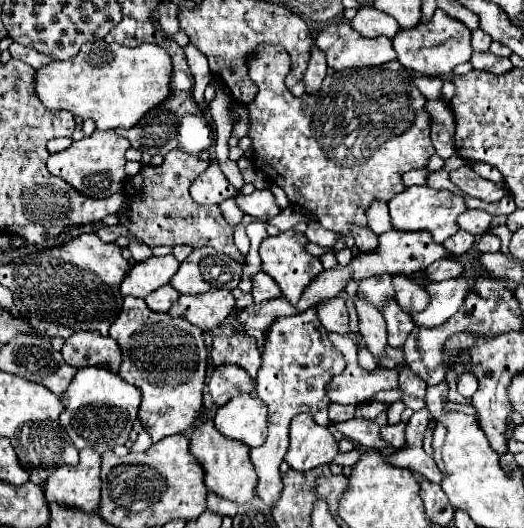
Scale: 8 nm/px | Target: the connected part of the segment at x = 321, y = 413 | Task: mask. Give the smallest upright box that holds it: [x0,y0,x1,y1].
[250,310,346,506]

